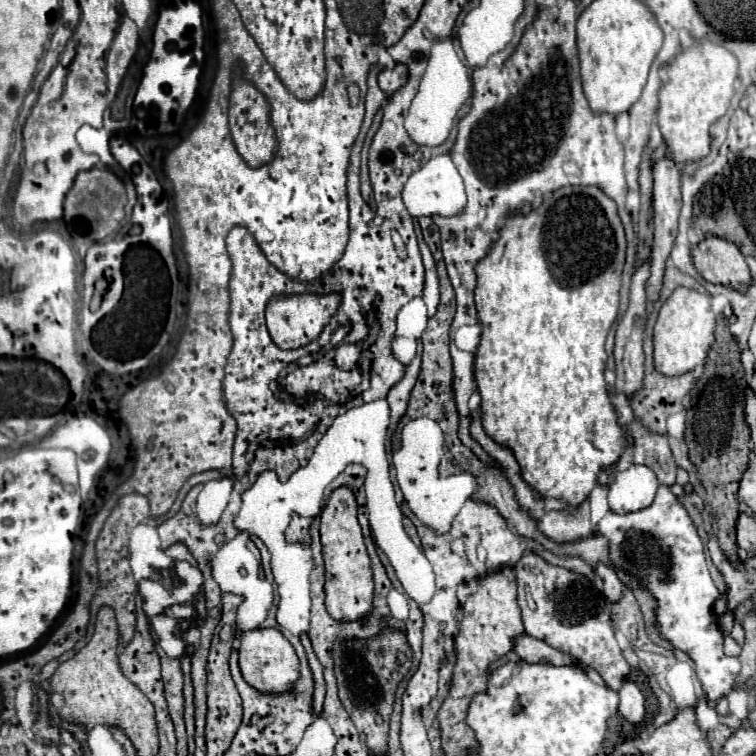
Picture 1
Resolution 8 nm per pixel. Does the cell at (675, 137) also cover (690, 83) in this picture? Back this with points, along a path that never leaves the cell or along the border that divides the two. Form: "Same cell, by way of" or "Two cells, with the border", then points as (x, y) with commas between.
Same cell, by way of (682, 110)

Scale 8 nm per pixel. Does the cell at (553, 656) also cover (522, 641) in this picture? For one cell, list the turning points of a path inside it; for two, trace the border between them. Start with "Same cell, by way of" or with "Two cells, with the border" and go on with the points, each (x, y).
Same cell, by way of (538, 651)

